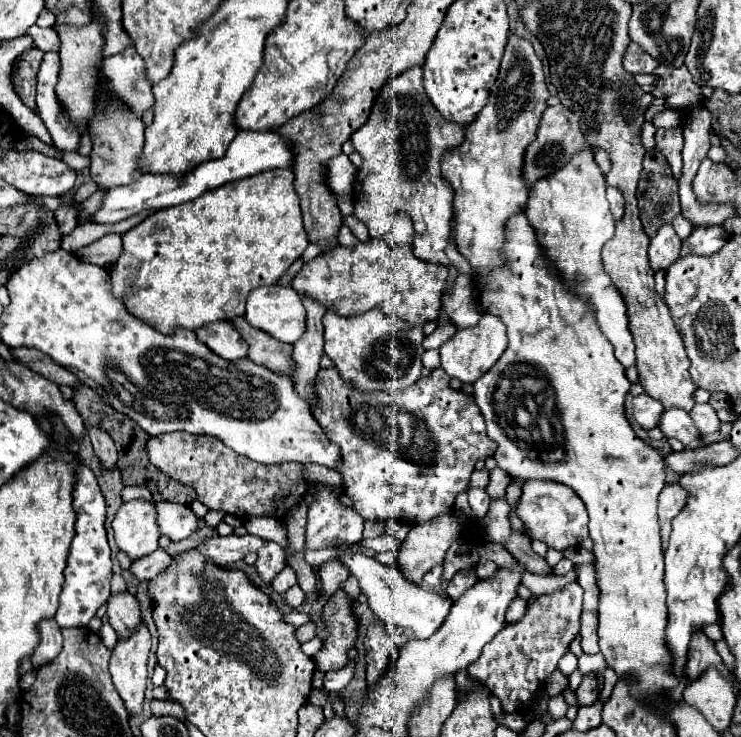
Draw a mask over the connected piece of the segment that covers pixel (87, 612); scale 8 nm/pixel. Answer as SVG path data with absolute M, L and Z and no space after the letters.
M78 461L76 465L76 483L74 483L74 511L76 511L76 535L70 547L68 565L64 569L64 587L60 593L60 607L56 613L56 623L60 627L86 627L94 617L100 605L106 603L110 595L110 577L112 577L112 559L108 547L106 521L106 505L104 495L94 473Z

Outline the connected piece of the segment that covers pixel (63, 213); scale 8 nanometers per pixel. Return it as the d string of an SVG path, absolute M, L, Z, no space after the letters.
M62 207L56 213L56 221L58 221L58 229L62 235L68 235L76 225L78 225L78 215L74 213L72 207Z

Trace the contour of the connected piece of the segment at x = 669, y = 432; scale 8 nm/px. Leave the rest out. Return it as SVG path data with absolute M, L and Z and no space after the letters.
M666 409L660 417L658 427L664 433L664 437L674 437L674 439L682 441L688 449L700 447L700 443L698 443L700 433L698 433L696 425L692 423L692 419L688 417L688 413L684 413L682 409Z

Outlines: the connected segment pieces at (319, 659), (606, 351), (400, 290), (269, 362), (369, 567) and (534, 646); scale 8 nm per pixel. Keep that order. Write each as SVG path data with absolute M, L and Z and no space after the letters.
M336 591L336 595L332 595L324 607L322 617L330 629L330 635L312 659L320 671L340 669L348 663L346 651L354 647L356 641L356 619L350 611L350 597L342 591Z
M524 211L516 213L512 219L508 219L508 225L504 227L504 249L502 249L502 263L496 265L496 269L488 269L488 273L484 277L476 279L476 287L480 289L480 305L486 313L498 315L504 325L508 325L508 351L504 351L504 355L494 363L494 367L484 373L476 383L474 383L474 401L480 407L484 421L486 421L486 429L488 429L488 437L492 441L498 443L498 451L494 453L494 459L498 461L498 467L502 467L506 473L510 473L512 477L520 477L520 479L548 479L548 481L558 481L564 483L568 487L572 487L578 497L584 501L588 515L590 515L590 537L594 541L594 557L596 557L596 581L598 581L598 589L600 589L600 607L598 607L598 637L600 637L600 651L606 657L608 667L612 667L618 677L634 677L636 685L632 687L632 693L638 697L664 697L664 693L672 687L676 687L676 675L672 673L670 667L670 651L664 643L664 629L666 629L666 589L662 583L664 577L664 553L660 547L660 529L658 529L658 515L656 515L656 505L658 505L658 493L662 491L662 487L666 485L664 477L664 459L662 455L648 445L646 441L642 441L640 437L636 437L636 433L632 431L630 423L626 421L624 415L624 397L630 389L630 381L624 375L624 367L616 361L614 357L614 349L612 343L608 339L604 339L604 333L600 333L600 325L596 325L596 315L592 305L588 305L582 297L576 297L570 289L568 289L568 281L564 281L564 275L552 265L552 261L548 261L548 257L544 257L544 247L538 245L536 241L536 231L532 229L532 225L528 225L528 217Z
M398 212L396 225L388 235L380 239L370 237L366 243L358 241L354 247L338 245L336 249L310 259L290 285L298 293L320 301L326 309L334 309L336 315L350 317L370 309L380 309L412 327L424 327L440 315L440 299L448 279L448 269L444 269L444 265L420 261L412 253L412 237L414 229L410 217Z
M244 315L232 319L232 325L236 325L236 329L244 337L244 341L248 341L248 345L250 345L248 357L254 363L266 365L272 371L278 371L282 375L290 375L290 369L292 369L292 345L280 343L274 337L268 337L264 331L248 325Z
M334 543L330 547L340 551L336 561L340 561L350 571L350 575L358 579L362 595L368 597L368 605L374 611L374 615L386 623L386 631L392 637L394 645L402 647L412 639L428 639L432 633L436 633L436 629L440 629L444 617L448 617L452 609L450 597L440 593L430 593L418 585L412 585L408 579L400 575L398 569L388 567L376 561L374 557L366 557L364 553L354 553L344 543Z
M570 583L564 589L540 595L536 603L528 605L526 615L514 623L506 625L488 645L484 645L482 655L468 667L468 675L476 677L502 701L506 713L530 705L536 689L540 689L546 677L558 667L560 657L568 651L570 641L580 631L580 611L582 611L582 587Z

